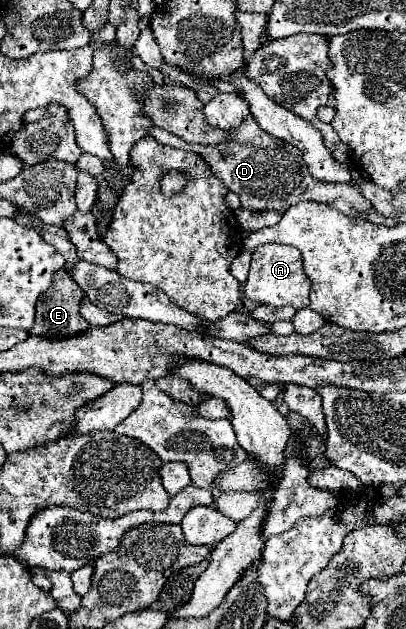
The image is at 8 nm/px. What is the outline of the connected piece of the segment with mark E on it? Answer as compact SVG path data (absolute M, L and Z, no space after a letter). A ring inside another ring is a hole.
M59 269L53 275L51 287L39 297L39 303L35 305L35 325L31 329L31 335L41 337L71 337L75 333L81 333L89 327L89 323L79 315L79 303L85 295L79 291L79 285L71 279L71 275L65 269Z

